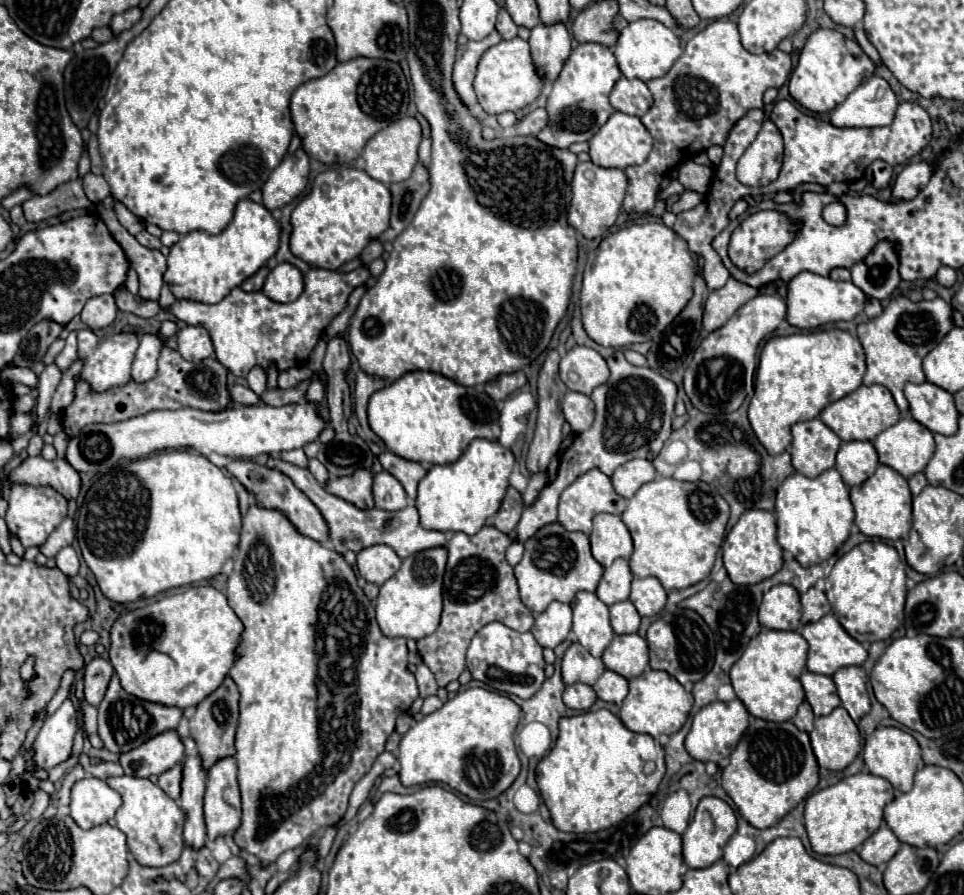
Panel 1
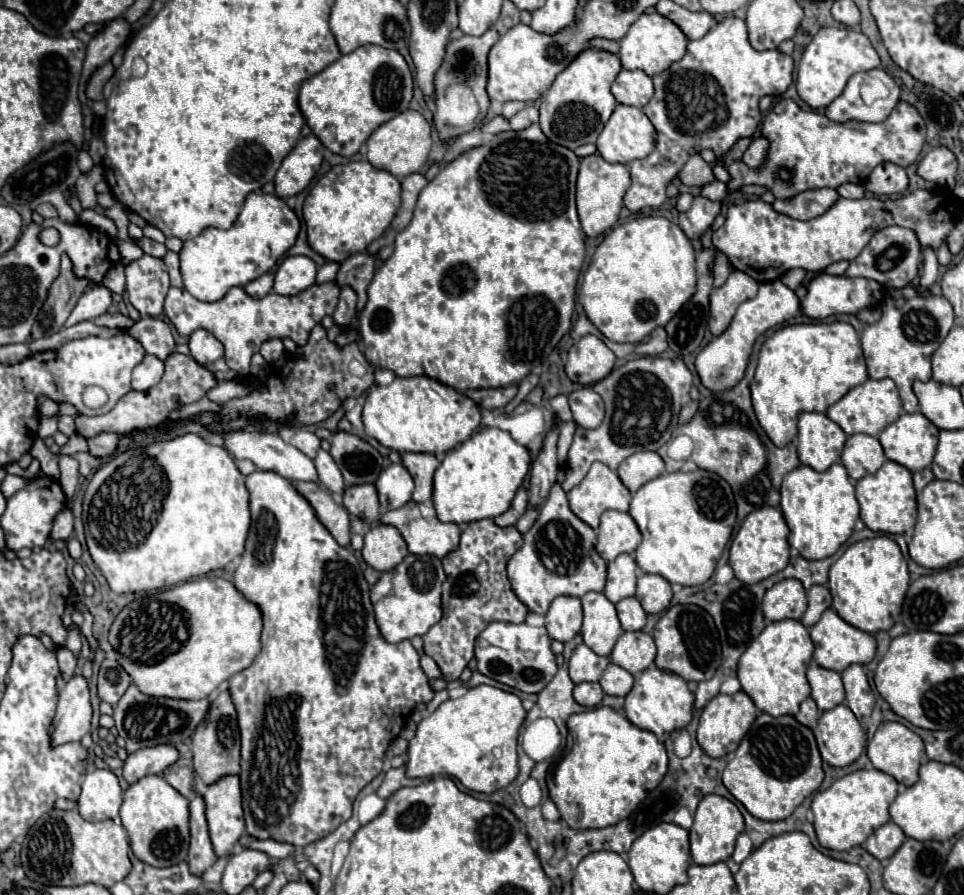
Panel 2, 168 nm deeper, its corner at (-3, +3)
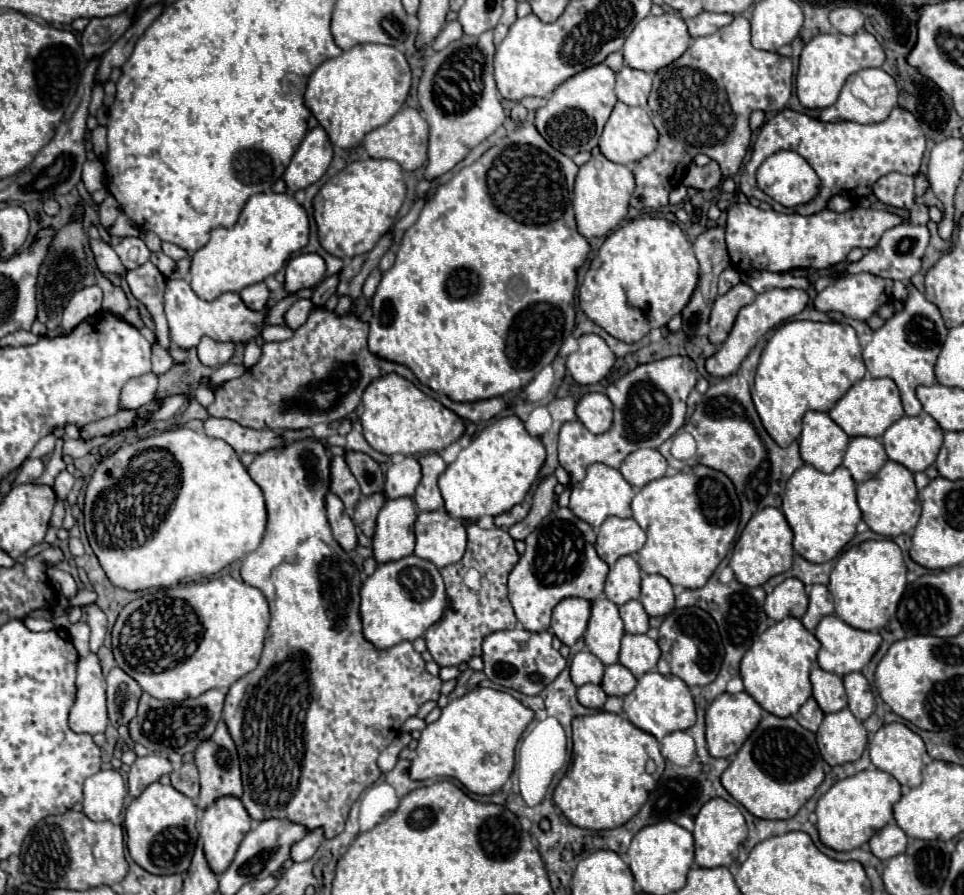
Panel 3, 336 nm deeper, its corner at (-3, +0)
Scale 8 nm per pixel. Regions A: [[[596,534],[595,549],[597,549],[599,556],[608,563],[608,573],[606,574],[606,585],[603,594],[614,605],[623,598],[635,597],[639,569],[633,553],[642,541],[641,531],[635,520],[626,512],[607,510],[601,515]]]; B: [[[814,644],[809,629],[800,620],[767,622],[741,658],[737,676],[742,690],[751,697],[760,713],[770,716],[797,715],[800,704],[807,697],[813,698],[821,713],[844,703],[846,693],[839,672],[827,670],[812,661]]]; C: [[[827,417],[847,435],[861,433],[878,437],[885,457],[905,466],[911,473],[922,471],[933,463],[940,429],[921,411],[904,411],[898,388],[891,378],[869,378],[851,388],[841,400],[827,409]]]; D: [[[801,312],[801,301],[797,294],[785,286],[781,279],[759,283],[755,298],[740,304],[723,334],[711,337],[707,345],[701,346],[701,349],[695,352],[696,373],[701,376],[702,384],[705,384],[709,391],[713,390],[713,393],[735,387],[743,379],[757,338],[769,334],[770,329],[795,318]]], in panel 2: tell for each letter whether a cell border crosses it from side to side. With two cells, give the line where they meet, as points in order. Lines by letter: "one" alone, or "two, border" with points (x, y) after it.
A: two, border (632, 554), (630, 552), (623, 552), (612, 561), (607, 562)
B: two, border (812, 661), (805, 672), (810, 696)
C: two, border (904, 411), (889, 423), (878, 436)
D: one

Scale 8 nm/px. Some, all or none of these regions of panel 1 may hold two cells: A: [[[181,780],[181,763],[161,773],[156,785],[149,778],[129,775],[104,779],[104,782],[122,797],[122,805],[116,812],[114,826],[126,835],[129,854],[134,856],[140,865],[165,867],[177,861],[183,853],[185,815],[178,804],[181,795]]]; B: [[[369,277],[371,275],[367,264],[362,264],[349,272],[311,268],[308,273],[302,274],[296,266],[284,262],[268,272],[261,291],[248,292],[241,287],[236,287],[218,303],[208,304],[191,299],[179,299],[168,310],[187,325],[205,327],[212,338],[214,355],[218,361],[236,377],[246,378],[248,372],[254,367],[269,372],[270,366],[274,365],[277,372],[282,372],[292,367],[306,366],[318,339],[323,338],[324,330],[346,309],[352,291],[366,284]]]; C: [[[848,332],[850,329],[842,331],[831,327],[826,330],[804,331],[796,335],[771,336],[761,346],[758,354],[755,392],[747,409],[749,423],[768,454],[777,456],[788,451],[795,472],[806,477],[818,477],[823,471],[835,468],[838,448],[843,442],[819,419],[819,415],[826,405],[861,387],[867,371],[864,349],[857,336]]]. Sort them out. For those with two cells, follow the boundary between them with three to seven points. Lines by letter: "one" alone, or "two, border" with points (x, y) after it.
A: two, border (156, 784), (167, 794), (177, 801)
B: two, border (303, 274), (303, 289), (294, 300), (277, 302), (260, 292)
C: two, border (818, 417), (799, 420), (790, 428), (791, 441), (788, 445), (788, 450)

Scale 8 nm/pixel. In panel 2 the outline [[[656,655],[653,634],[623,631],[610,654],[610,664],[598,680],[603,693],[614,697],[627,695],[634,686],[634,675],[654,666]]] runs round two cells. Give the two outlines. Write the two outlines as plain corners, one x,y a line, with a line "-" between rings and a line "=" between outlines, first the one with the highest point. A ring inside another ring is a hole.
644,631
627,632
618,638
610,654
610,662
625,668
631,675
636,675
646,668
654,666
657,647
653,634
=
610,662
605,671
603,671
598,683
605,695
624,697
631,691
631,687
634,686
634,675
627,672
625,668

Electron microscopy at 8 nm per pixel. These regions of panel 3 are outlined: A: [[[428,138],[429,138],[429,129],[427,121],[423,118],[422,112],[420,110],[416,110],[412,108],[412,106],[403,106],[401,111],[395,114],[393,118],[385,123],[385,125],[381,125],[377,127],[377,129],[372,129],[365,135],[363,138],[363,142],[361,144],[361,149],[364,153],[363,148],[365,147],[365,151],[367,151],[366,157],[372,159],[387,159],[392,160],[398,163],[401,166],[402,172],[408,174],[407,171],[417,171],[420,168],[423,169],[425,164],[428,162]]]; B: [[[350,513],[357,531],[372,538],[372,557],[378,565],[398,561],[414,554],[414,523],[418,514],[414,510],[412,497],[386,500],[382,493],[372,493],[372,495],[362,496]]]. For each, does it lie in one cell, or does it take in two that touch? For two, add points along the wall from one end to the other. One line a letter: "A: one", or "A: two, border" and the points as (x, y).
A: one
B: two, border (386, 500), (378, 510), (372, 537)

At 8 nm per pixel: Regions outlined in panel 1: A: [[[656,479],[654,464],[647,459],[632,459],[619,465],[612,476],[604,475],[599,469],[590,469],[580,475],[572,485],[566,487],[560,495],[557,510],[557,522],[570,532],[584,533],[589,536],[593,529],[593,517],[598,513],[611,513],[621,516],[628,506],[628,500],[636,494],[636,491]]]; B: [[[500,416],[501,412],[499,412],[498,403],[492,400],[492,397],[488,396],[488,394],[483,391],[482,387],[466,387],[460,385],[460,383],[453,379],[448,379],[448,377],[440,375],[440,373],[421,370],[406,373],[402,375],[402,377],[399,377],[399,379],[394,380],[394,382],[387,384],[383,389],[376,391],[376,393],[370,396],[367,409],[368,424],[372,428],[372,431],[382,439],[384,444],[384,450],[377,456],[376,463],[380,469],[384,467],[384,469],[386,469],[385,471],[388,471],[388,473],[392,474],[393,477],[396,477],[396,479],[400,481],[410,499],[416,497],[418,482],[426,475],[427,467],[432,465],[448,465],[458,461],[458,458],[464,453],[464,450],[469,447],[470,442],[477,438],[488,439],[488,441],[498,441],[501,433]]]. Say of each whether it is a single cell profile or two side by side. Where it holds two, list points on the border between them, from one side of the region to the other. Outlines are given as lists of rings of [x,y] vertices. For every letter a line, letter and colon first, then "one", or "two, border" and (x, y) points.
A: two, border (610, 476), (609, 479), (613, 488), (627, 500)
B: two, border (384, 449), (407, 460), (420, 462), (426, 467)

